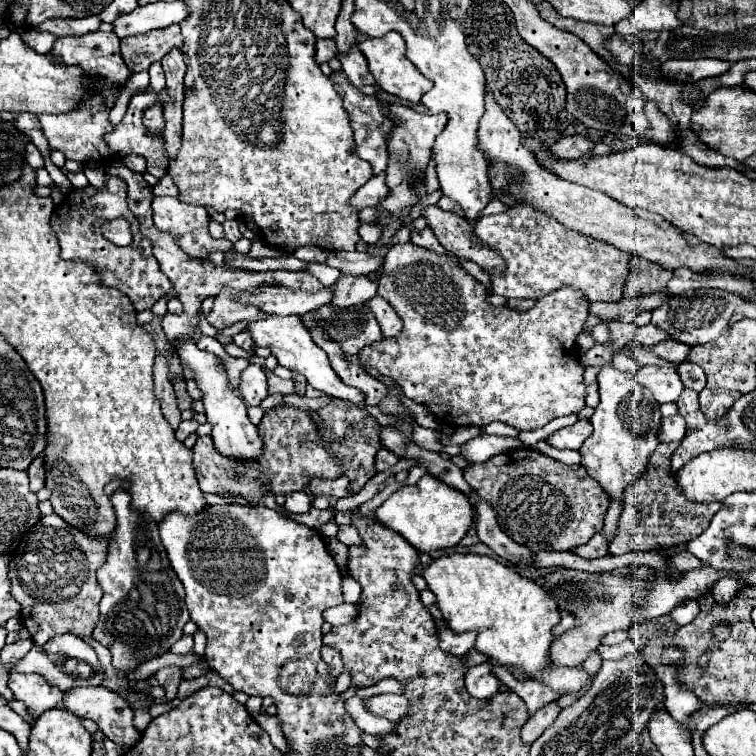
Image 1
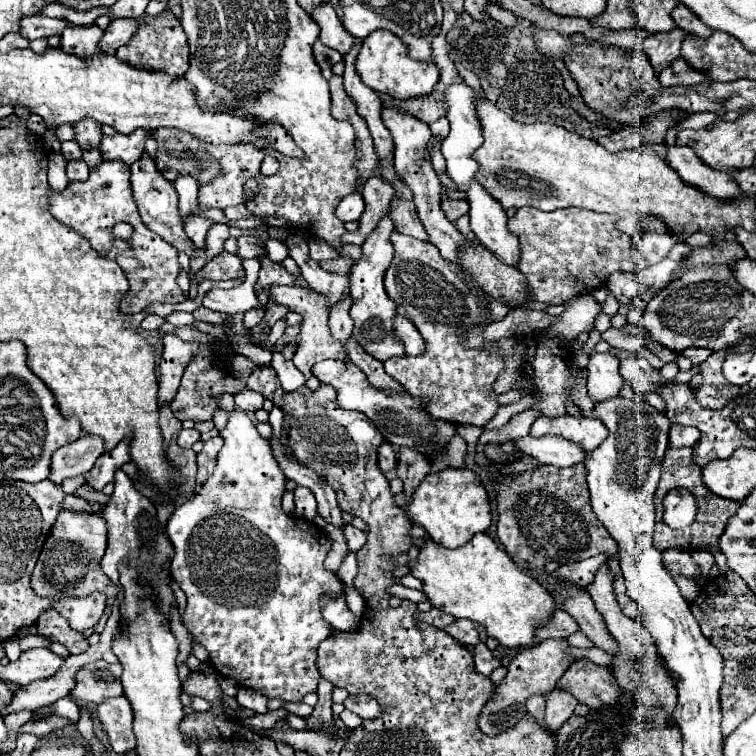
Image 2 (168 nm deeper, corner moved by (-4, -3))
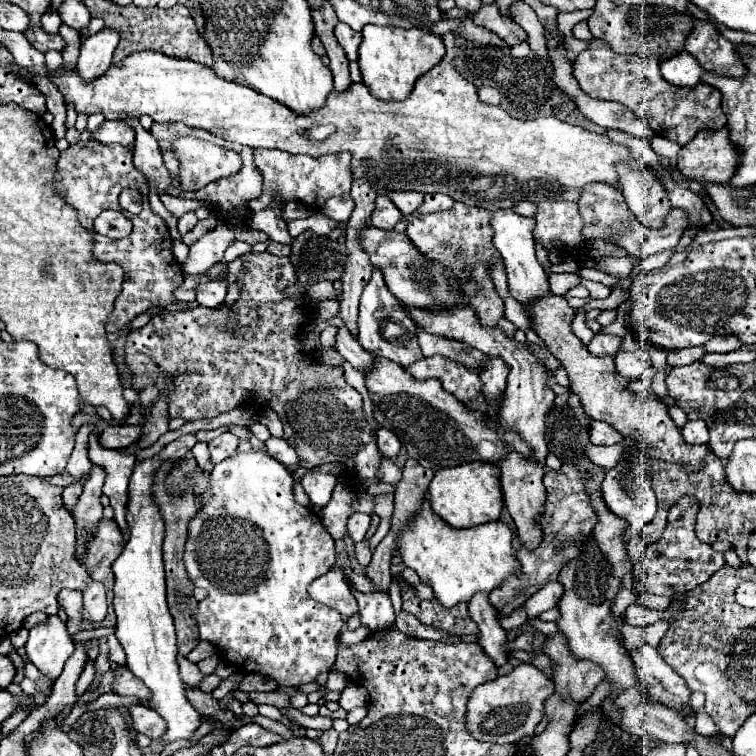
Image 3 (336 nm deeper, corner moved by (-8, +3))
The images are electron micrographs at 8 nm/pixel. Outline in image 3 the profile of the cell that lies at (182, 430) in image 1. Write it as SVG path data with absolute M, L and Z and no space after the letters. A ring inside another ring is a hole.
M194 434L180 436L162 448L162 452L154 458L142 460L136 464L132 474L132 496L128 502L128 526L130 538L124 546L122 554L112 564L116 584L114 584L114 612L118 616L116 638L120 640L126 652L128 670L140 678L150 688L150 698L146 700L152 710L162 714L166 722L166 732L160 738L160 748L176 740L192 740L194 732L202 724L202 716L192 708L186 698L186 686L178 674L178 648L176 648L176 632L174 622L166 604L166 582L164 582L164 566L162 566L162 540L164 540L164 522L158 512L158 506L152 500L152 474L156 468L168 458L182 458L196 444Z

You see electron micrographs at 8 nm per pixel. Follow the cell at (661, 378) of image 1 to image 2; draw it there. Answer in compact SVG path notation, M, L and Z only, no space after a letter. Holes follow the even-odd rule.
M634 356L620 362L620 376L630 382L630 386L640 394L650 394L658 390L658 370L654 370L646 358Z

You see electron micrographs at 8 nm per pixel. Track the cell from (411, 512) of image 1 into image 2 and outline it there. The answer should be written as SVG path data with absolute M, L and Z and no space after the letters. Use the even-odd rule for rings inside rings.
M446 468L436 474L428 474L416 488L406 514L412 522L424 526L434 542L440 542L446 548L462 546L474 534L486 532L492 524L488 492L480 478L472 470L464 468Z

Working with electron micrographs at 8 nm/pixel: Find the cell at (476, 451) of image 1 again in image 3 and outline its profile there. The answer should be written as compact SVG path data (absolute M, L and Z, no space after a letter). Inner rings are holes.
M586 444L584 454L596 466L600 466L600 468L612 468L612 464L616 464L620 460L620 456L624 454L624 448L620 448L620 444L616 444L616 446Z

